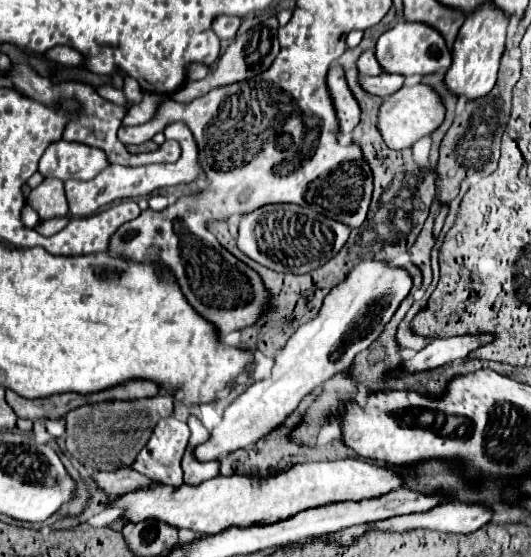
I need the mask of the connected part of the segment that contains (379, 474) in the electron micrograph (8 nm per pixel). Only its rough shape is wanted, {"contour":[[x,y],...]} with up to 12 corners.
{"contour":[[364,460],[266,480],[152,484],[108,502],[124,522],[216,534],[402,486]]}

